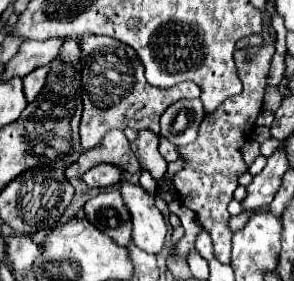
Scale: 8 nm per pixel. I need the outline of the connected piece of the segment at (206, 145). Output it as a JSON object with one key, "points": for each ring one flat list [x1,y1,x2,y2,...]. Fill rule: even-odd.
{"points":[[263,25,263,43,259,49,253,49,251,63,247,63,249,49,237,49,233,59,237,65,239,79,243,83,243,91,231,99,225,99,211,115,205,115,199,137,195,143,189,143,185,147,179,147,179,157,183,159,183,167,175,175,175,189,179,195,179,201,189,207,201,227,205,227,211,233,213,239,213,255,221,263,231,263,231,237,233,233,227,227,229,221,229,211,227,205,233,201,233,191,237,189,237,175,247,171,243,157,241,157,241,147,251,135,251,123,257,119,263,107,263,93,267,87,267,77,269,77,269,63,275,53,275,39,269,37,267,25]]}

